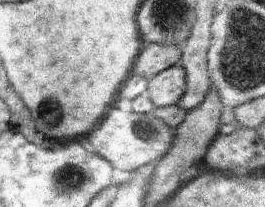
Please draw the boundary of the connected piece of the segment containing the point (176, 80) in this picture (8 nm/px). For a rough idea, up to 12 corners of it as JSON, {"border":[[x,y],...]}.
{"border":[[182,66],[148,82],[155,107],[176,105],[184,94]]}

